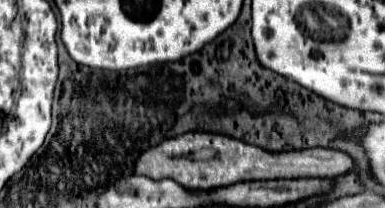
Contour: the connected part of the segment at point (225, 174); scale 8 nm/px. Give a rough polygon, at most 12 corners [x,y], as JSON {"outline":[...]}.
{"outline":[[218,133],[168,139],[136,175],[186,189],[238,181],[338,177],[348,153],[268,153]]}

